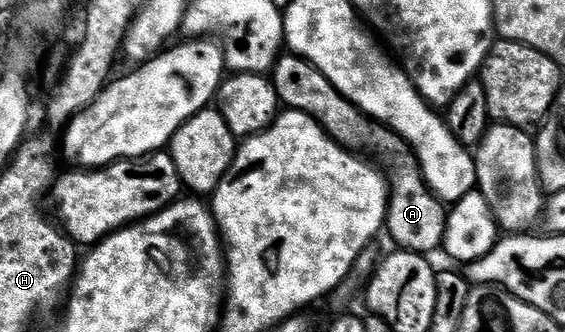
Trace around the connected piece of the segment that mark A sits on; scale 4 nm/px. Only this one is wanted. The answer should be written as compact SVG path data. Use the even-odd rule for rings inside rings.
M287 54L277 58L276 65L270 71L270 81L277 99L287 109L301 110L311 116L345 150L375 163L388 185L386 234L400 245L397 247L401 251L425 256L439 251L446 236L448 210L445 203L428 189L424 171L420 169L416 153L408 146L406 139L395 134L389 126L372 121L349 98L342 97L338 88L334 88L322 72L312 67L311 61L304 59L303 62Z

